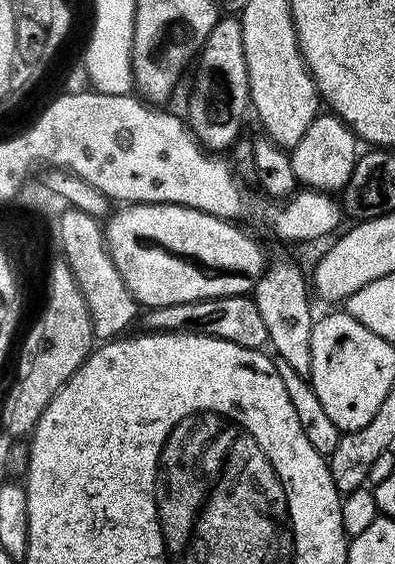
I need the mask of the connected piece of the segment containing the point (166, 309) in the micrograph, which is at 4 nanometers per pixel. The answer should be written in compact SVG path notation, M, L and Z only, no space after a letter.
M235 294L225 298L211 298L173 306L154 306L143 315L143 318L148 325L145 327L152 332L188 331L209 334L215 338L230 340L242 348L259 351L263 351L268 346L266 323L262 321L262 315L258 312L255 297L248 294Z

